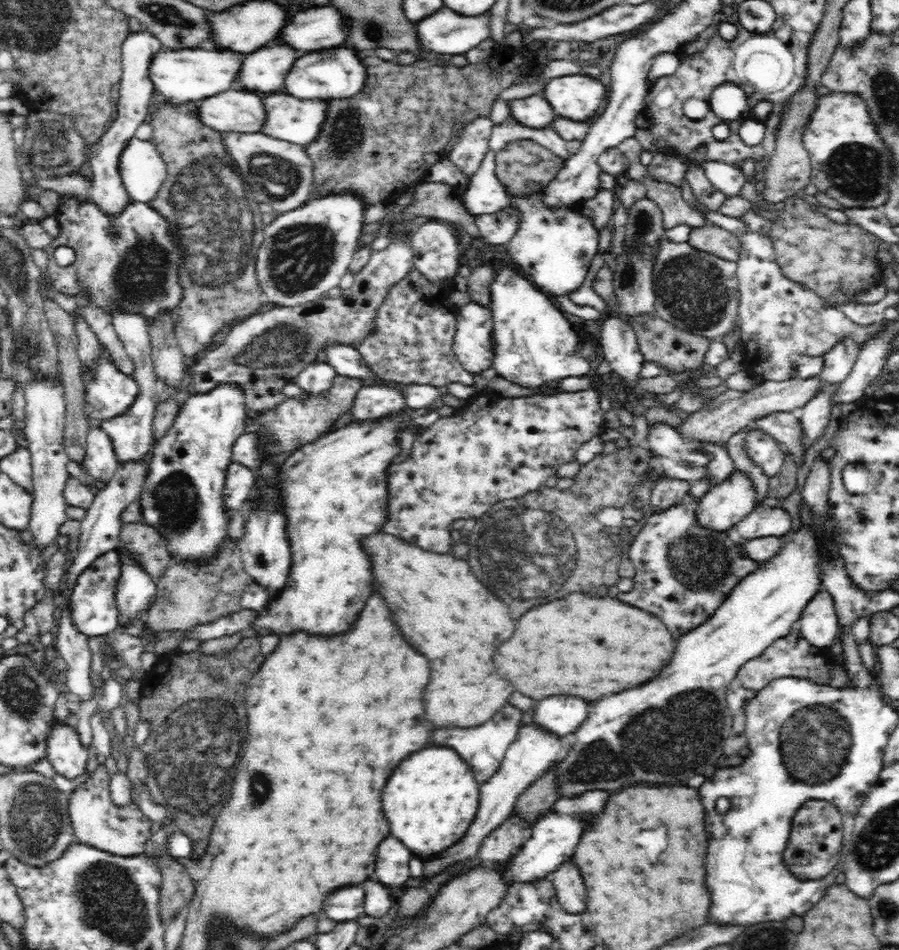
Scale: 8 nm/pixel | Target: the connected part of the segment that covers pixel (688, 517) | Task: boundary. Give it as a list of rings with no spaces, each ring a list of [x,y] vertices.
[[[686,493],[679,508],[659,510],[647,518],[646,524],[639,531],[629,548],[629,559],[635,566],[634,589],[631,592],[620,592],[616,598],[626,604],[636,606],[636,609],[656,614],[658,618],[680,638],[680,634],[688,634],[693,627],[701,626],[718,607],[722,600],[732,592],[744,575],[760,566],[756,560],[744,557],[740,551],[741,543],[730,541],[726,531],[709,532],[695,522],[693,510],[699,499]]]

